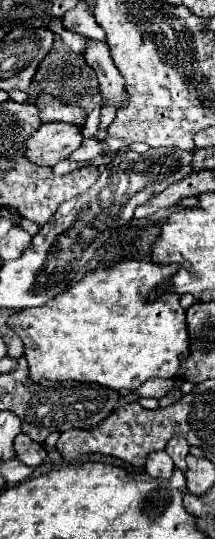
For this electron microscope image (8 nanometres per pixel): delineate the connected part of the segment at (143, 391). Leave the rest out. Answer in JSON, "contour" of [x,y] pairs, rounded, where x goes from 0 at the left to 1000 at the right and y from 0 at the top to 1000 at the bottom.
{"contour":[[[712,699],[712,703],[674,707],[674,711],[637,722],[637,729],[647,729],[656,737],[749,740],[749,737],[767,737],[767,733],[805,722],[805,711],[814,711],[814,703],[740,703],[740,699]]]}

